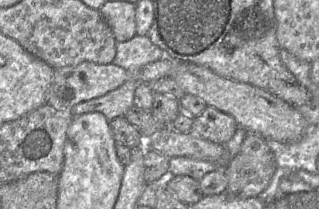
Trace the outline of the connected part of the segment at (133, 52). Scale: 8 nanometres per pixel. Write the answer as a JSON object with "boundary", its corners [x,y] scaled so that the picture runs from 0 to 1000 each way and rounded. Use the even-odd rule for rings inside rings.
{"boundary":[[[423,167],[389,201],[364,196],[354,306],[395,335],[436,335],[451,311],[517,273],[517,249],[483,215],[461,167]]]}

